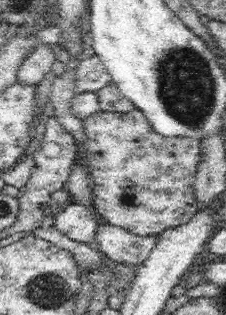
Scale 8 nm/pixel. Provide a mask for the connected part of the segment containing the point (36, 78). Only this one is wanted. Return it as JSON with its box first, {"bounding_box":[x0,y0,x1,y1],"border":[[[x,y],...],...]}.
{"bounding_box":[17,43,57,84],"border":[[[40,43],[35,47],[35,51],[31,55],[27,55],[27,59],[19,65],[17,71],[17,82],[25,82],[25,84],[39,83],[52,71],[52,65],[57,60],[53,49],[49,44]]]}

